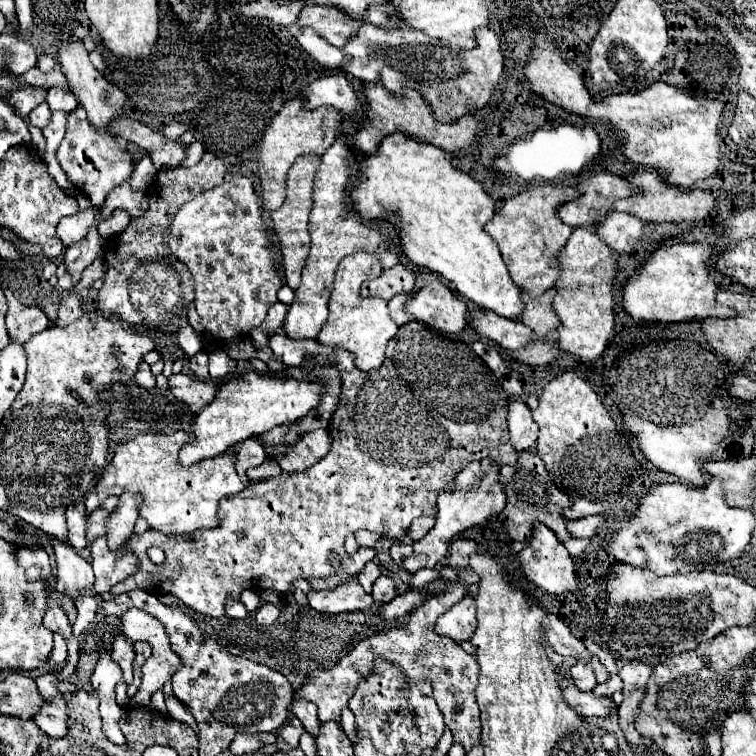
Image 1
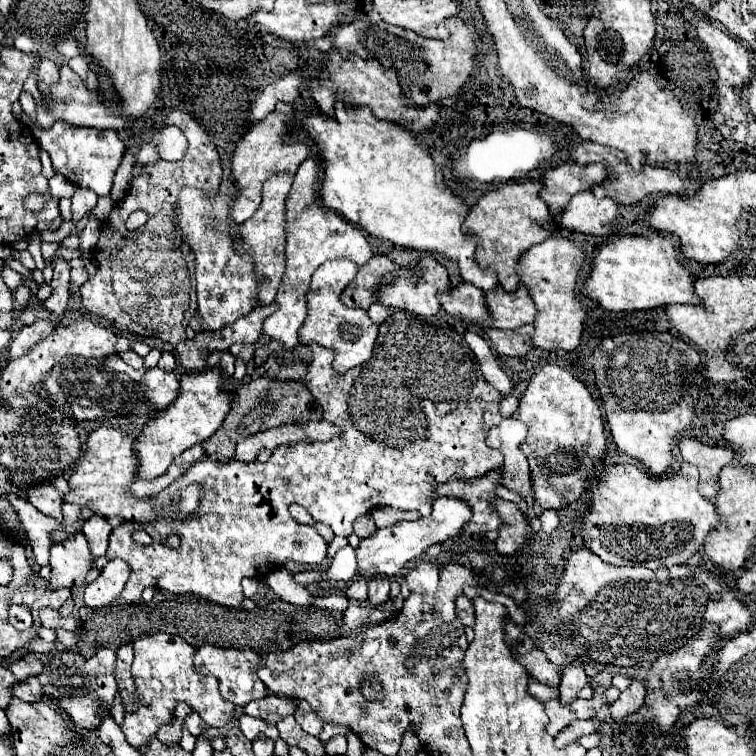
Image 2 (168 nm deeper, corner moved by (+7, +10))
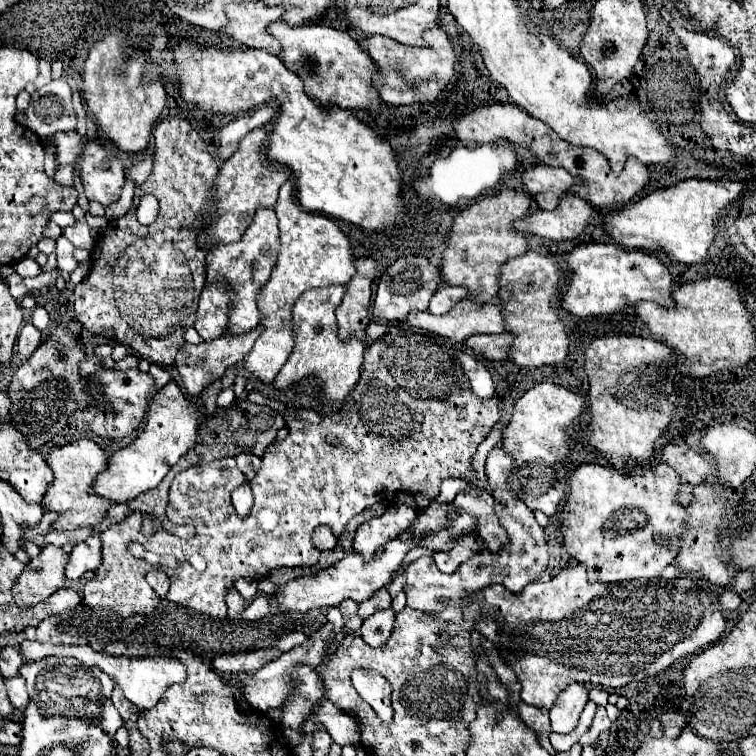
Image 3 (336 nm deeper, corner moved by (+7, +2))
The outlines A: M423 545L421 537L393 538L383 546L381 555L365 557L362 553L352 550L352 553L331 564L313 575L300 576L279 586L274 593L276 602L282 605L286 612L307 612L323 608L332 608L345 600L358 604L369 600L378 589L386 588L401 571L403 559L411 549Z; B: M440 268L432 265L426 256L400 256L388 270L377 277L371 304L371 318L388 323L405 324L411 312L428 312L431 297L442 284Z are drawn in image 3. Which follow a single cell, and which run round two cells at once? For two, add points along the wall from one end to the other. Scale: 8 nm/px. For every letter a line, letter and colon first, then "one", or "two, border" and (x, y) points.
A: one
B: one

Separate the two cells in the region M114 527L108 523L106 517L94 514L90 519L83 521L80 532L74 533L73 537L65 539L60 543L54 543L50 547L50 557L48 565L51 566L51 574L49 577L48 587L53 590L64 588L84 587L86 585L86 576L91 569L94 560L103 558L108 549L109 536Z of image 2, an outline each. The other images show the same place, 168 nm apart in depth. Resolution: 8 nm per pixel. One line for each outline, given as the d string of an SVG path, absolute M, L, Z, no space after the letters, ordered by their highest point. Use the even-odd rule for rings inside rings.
M94 514L83 521L80 532L87 538L89 550L94 560L103 558L108 549L109 536L114 527L108 523L106 517Z
M81 532L50 547L48 565L51 566L48 587L53 590L84 587L86 576L94 562L87 538Z

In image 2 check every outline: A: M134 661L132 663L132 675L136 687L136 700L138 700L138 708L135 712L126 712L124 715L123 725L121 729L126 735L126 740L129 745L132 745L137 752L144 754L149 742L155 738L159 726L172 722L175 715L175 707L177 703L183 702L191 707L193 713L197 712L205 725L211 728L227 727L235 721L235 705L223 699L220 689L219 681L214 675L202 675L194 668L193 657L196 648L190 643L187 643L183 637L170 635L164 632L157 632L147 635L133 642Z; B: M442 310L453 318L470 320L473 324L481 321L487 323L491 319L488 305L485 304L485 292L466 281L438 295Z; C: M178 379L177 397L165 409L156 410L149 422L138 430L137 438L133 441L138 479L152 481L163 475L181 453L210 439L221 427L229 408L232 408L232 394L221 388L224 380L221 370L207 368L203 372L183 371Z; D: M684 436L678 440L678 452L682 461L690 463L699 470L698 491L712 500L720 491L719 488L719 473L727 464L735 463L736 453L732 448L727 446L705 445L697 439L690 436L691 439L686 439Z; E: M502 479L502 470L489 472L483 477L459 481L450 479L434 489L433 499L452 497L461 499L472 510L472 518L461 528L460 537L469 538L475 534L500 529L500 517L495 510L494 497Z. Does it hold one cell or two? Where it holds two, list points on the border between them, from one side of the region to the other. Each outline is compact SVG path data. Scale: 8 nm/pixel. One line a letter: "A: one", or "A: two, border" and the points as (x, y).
A: one
B: one
C: one
D: one
E: one

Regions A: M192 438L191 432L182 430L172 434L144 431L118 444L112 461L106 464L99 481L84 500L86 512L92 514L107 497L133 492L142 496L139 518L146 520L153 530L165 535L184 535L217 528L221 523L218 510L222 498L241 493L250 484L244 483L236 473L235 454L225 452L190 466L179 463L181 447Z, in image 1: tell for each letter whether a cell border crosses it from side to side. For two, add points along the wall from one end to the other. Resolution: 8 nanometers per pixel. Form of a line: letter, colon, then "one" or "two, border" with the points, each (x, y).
A: one

